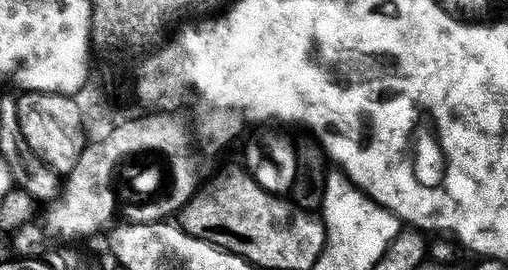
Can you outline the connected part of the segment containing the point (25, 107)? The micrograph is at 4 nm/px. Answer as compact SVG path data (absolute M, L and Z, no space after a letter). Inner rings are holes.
M27 92L17 102L19 111L19 127L23 138L27 141L28 151L34 157L41 159L45 165L50 166L56 174L66 176L75 171L75 165L83 153L88 149L87 134L83 131L83 110L78 106L74 97L65 94L36 94Z

